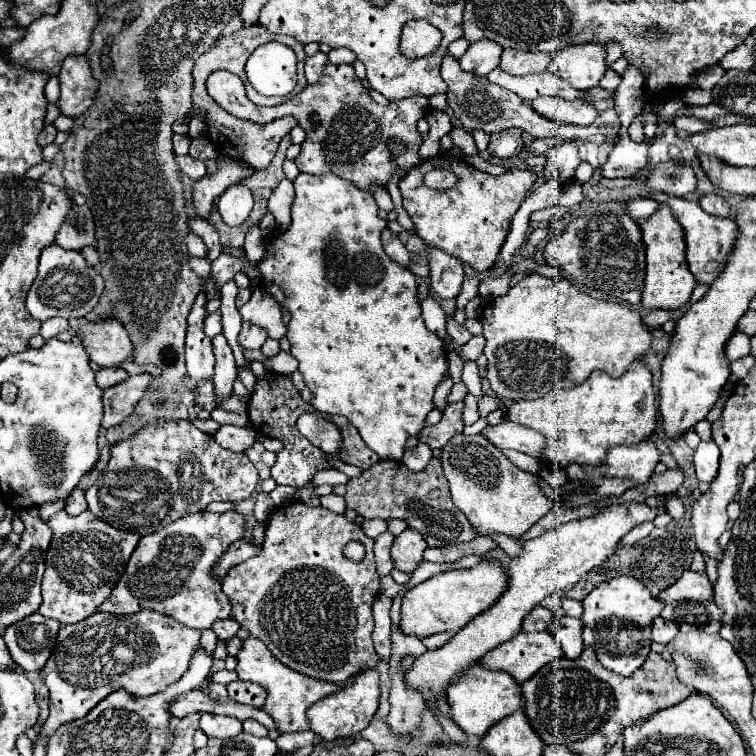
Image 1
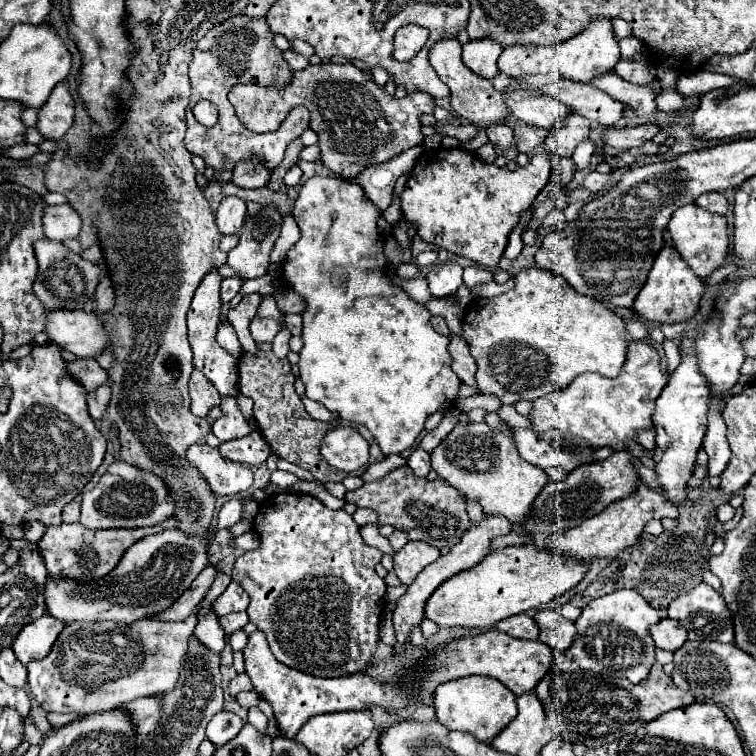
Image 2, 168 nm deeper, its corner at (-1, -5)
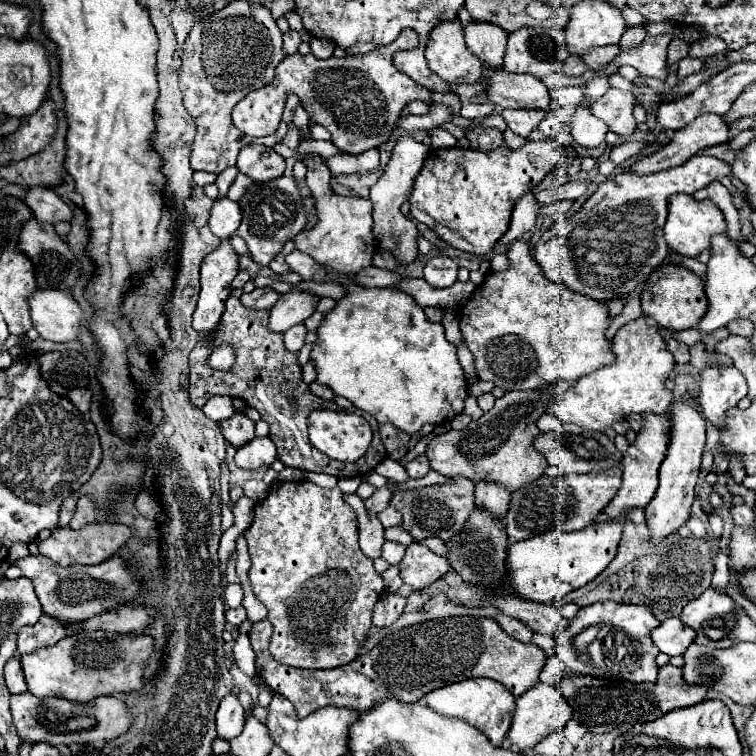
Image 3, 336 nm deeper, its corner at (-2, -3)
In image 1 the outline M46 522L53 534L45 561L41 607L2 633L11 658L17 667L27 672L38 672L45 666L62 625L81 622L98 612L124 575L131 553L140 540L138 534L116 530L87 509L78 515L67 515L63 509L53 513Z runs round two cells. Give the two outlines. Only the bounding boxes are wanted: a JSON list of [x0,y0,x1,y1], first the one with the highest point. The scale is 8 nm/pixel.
[[42,509,140,625],[2,611,61,672]]

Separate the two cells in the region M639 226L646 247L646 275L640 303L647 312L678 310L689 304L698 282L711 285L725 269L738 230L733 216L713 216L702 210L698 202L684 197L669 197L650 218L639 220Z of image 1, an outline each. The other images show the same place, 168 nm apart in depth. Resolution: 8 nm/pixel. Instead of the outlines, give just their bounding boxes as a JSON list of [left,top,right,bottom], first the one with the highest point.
[[666,197,737,285],[639,203,698,310]]

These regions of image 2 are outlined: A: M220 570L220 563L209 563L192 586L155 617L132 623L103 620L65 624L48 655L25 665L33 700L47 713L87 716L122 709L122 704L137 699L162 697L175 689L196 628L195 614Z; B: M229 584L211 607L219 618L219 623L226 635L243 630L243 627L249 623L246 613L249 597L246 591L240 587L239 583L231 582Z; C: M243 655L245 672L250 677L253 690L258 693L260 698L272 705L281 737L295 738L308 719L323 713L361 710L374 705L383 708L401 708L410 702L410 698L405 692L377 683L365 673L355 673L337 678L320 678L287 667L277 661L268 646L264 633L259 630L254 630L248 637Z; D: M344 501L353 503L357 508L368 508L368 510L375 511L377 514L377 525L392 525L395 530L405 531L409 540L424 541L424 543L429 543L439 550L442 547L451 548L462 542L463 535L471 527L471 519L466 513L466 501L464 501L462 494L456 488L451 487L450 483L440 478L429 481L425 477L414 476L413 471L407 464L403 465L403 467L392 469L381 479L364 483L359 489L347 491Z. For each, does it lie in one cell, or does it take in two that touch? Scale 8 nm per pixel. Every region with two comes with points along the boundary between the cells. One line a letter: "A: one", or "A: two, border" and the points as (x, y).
A: two, border (194, 614), (178, 621), (154, 617)
B: two, border (245, 612), (229, 612), (218, 617)
C: one
D: one

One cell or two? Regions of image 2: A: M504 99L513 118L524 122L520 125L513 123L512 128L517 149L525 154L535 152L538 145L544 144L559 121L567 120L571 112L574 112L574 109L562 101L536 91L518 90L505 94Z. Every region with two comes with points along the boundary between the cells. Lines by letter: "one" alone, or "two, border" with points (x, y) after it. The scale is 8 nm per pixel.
A: two, border (523, 124), (538, 126), (550, 131)

